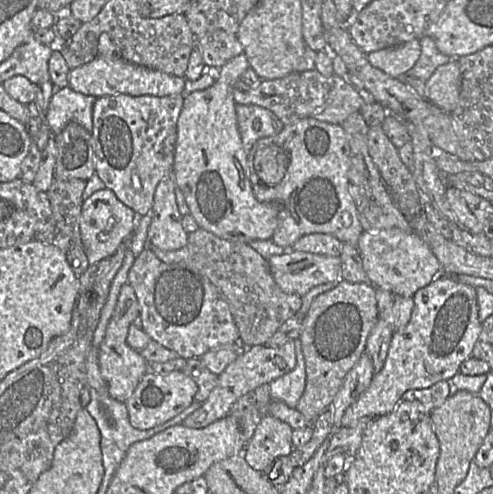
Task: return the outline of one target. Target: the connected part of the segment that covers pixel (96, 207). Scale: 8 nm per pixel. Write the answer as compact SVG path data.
M108 188L98 190L85 199L82 203L79 228L88 262L95 264L111 256L123 242L127 242L136 230L139 217L142 216L123 204Z

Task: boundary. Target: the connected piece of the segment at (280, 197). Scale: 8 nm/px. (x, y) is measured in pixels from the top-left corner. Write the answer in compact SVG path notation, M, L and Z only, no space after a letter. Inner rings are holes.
M304 118L284 125L276 135L257 140L248 153L248 177L255 198L262 203L279 206L277 227L271 240L286 250L311 233L331 234L342 243L357 246L364 232L349 191L349 146L342 125L314 118ZM277 146L289 158L283 179L276 185L265 185L254 169L254 156L259 149Z

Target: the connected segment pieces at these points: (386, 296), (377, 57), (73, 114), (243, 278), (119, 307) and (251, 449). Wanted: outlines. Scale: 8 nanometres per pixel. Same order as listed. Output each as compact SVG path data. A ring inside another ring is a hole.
M376 288L378 318L393 327L393 333L403 329L410 320L413 296L405 297L389 290Z
M414 39L403 44L367 54L369 63L393 78L403 78L420 56L420 41Z
M53 87L53 95L44 113L53 136L59 134L69 122L77 122L87 131L92 130L92 109L96 97L84 95L72 90Z
M199 227L188 234L188 242L181 249L165 251L149 244L147 248L162 262L185 263L209 279L227 301L239 332L239 343L246 348L264 345L302 306L302 297L283 292L276 284L267 260L245 242L229 241Z
M122 285L112 316L106 328L104 339L99 346L100 374L106 384L108 394L121 402L126 402L146 373L147 361L140 351L131 348L126 339L130 325L139 316L140 307L133 287Z
M266 415L243 450L246 462L254 470L263 472L275 459L289 456L294 450L292 433L289 424Z

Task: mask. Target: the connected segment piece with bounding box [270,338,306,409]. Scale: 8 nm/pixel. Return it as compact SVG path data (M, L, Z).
M294 341L296 352L296 365L289 373L273 380L270 383L272 400L284 402L290 408L296 408L306 385L305 361L301 342Z

